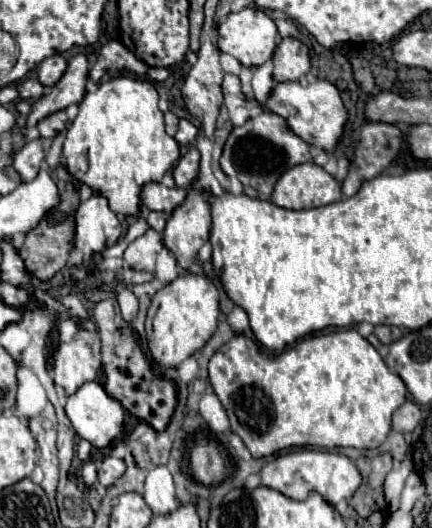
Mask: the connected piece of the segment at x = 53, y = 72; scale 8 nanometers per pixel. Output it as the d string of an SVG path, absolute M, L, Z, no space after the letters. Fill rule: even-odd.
M54 54L54 56L48 56L46 60L40 62L36 76L42 86L54 86L62 78L64 70L66 70L66 60L60 54Z

